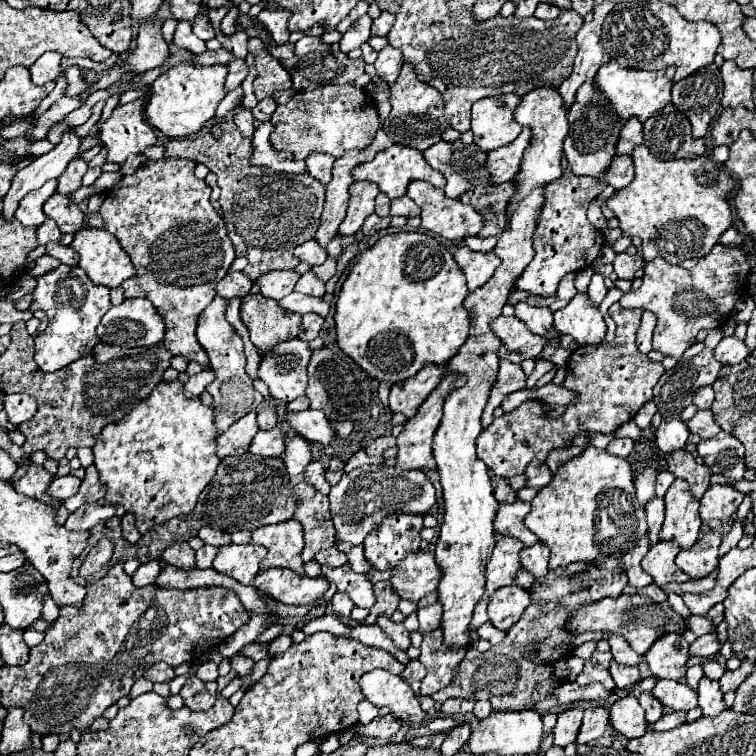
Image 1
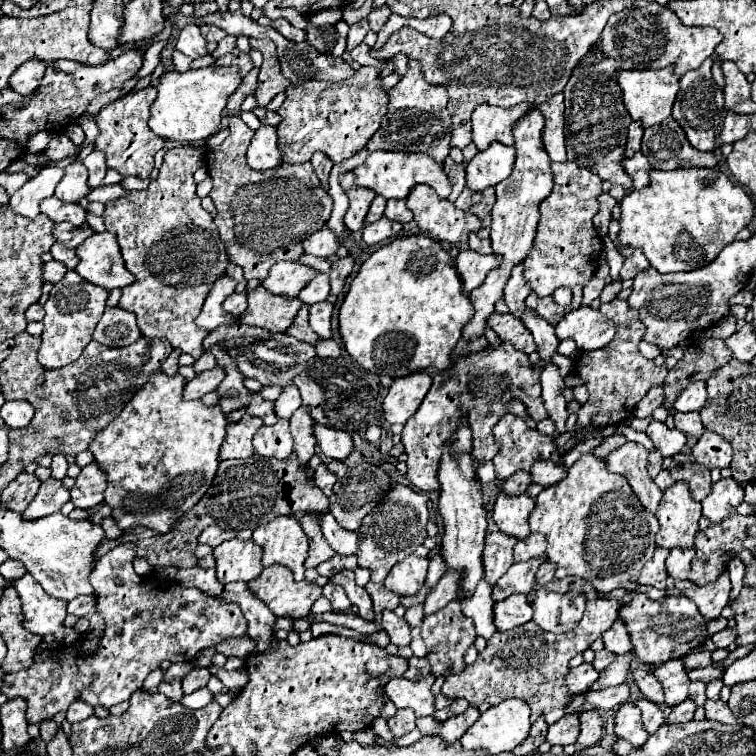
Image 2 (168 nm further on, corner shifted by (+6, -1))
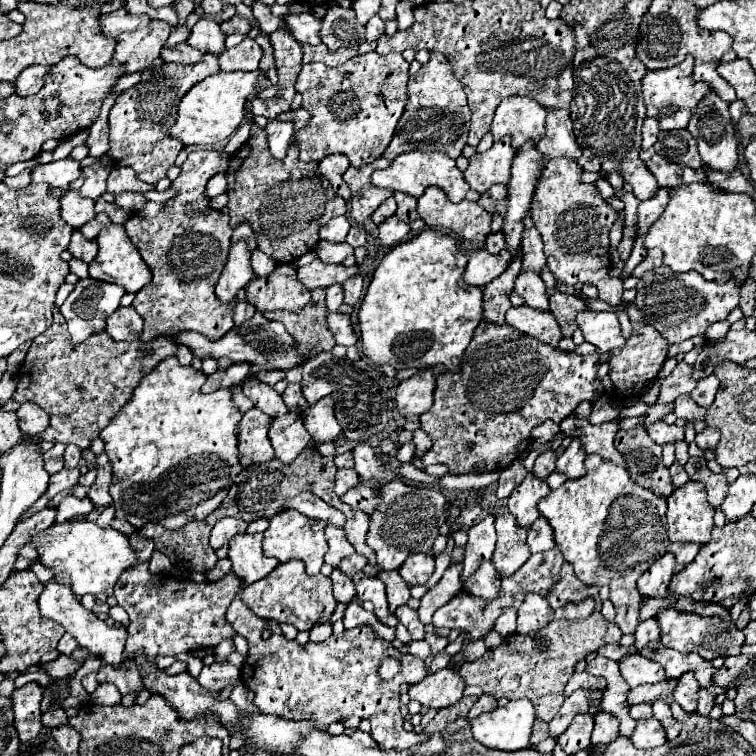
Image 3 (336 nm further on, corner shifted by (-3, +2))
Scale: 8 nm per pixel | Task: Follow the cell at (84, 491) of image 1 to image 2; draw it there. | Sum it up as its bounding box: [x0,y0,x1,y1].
[71,463,105,509]

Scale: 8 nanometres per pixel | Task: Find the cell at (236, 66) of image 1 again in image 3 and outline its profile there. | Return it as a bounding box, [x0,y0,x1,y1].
[220,38,262,72]

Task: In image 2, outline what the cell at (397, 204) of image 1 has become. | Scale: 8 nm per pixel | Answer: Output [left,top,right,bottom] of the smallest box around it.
[385,199,413,223]

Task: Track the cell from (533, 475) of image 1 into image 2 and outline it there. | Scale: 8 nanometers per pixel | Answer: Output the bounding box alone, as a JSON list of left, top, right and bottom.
[531,459,567,487]

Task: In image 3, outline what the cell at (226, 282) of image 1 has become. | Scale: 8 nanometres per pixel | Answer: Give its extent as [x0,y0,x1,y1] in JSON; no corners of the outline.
[234,300,256,324]

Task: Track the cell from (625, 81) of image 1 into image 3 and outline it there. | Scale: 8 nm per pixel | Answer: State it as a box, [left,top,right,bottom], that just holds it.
[642,58,710,130]

